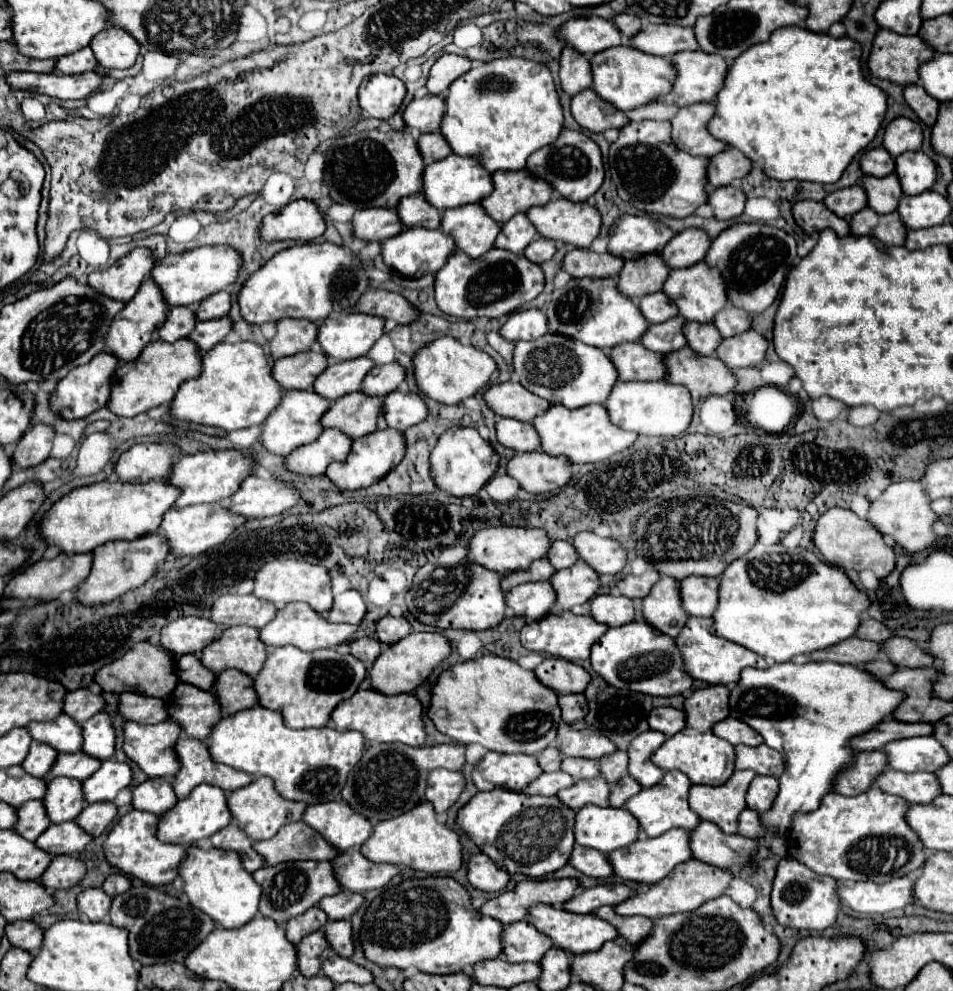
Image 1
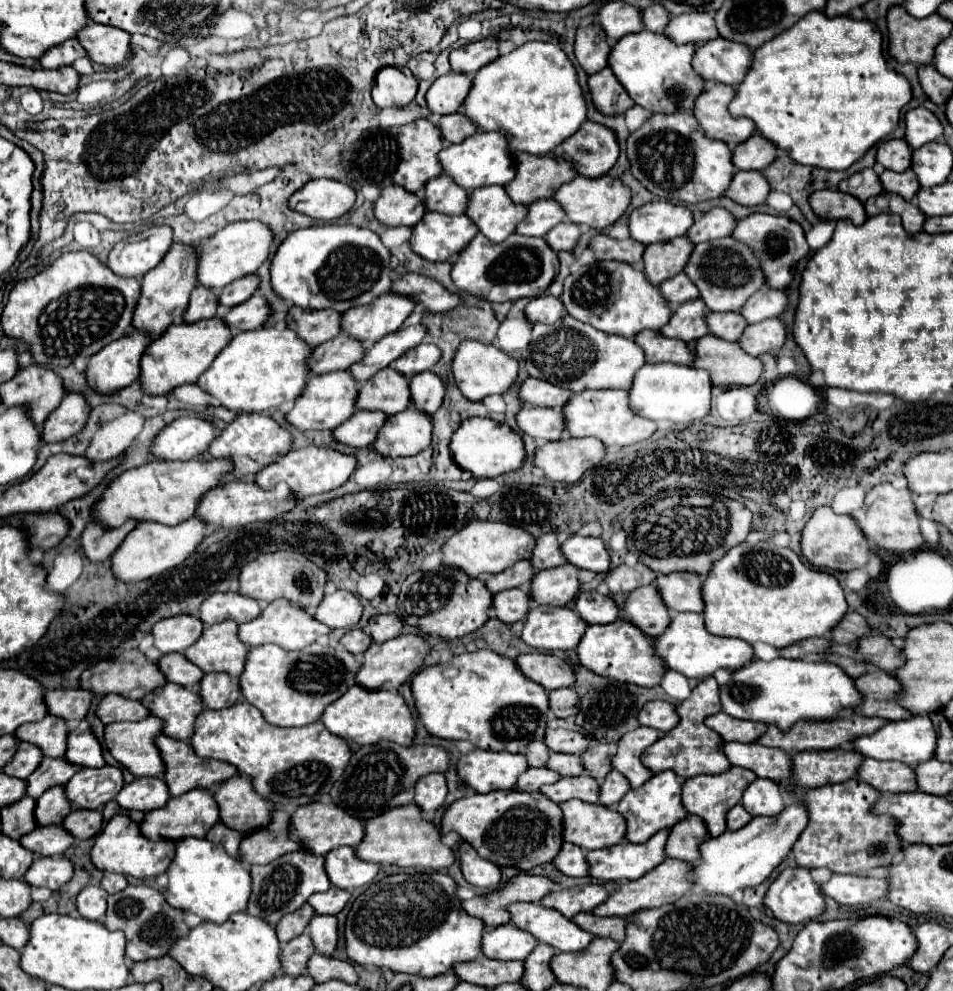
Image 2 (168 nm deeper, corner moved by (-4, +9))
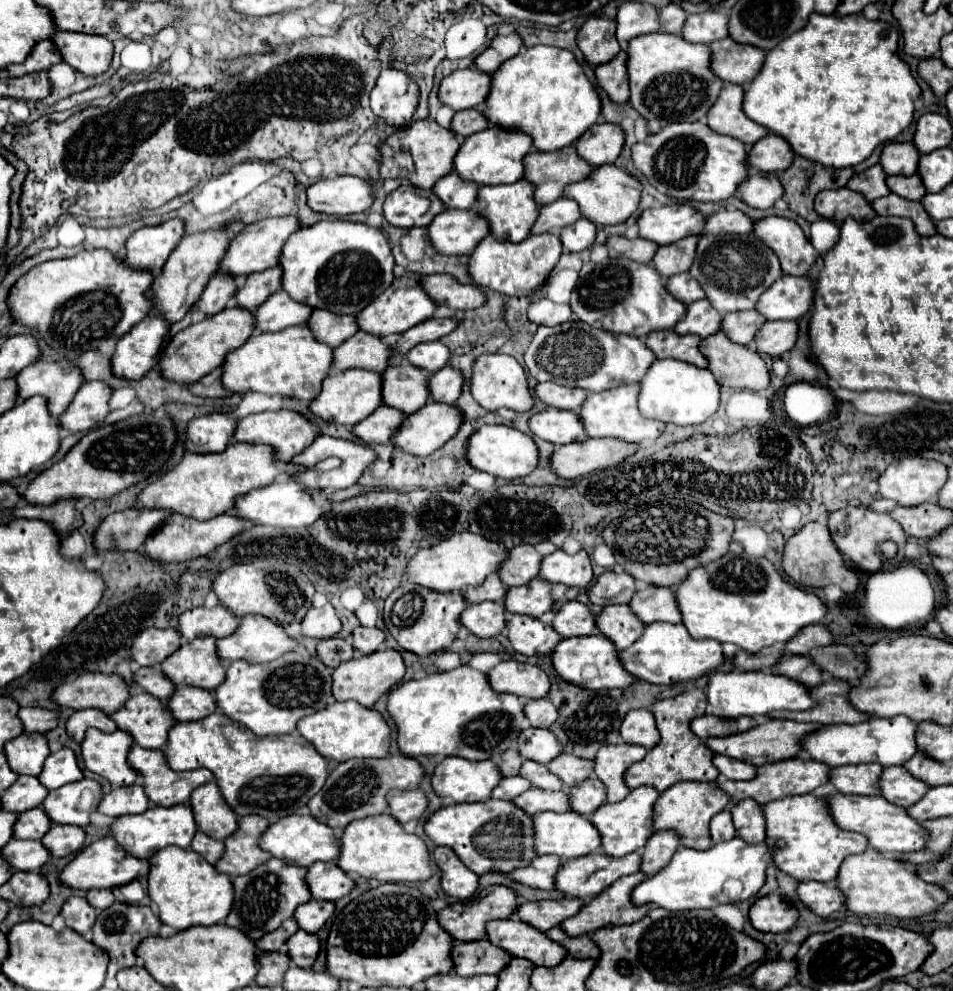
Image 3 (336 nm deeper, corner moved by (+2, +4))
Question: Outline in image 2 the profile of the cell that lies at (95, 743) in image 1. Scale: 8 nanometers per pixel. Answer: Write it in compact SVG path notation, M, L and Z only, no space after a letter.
M80 721L80 725L74 731L70 731L66 759L70 763L84 765L84 767L102 767L106 763L104 747L94 735L88 721Z

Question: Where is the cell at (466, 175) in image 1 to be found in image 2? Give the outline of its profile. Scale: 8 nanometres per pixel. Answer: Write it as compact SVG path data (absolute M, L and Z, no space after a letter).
M478 131L458 145L444 147L438 153L438 161L444 169L444 173L456 185L466 189L468 193L472 193L478 187L486 187L486 185L506 185L516 175L516 171L512 167L512 157L510 157L510 153L506 153L506 139L502 137L502 133Z

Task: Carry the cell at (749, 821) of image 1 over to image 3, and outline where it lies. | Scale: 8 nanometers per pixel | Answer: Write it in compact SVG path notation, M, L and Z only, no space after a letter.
M720 812L710 820L710 838L714 844L718 842L726 842L734 838L734 830L732 830L732 816L728 812Z

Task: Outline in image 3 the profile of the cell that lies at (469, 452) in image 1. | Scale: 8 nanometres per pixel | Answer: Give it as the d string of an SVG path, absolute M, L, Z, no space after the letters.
M482 426L468 440L468 458L476 470L494 474L504 480L514 480L528 476L538 466L538 446L528 434L512 426Z

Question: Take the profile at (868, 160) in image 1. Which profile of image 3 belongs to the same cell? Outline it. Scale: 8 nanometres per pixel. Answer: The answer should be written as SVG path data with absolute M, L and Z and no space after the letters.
M890 142L882 150L880 164L884 166L886 174L904 174L912 176L918 170L918 160L920 152L914 144L910 142Z

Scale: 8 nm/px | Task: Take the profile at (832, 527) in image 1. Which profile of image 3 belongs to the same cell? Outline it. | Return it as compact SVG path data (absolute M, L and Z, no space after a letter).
M808 522L786 542L784 554L782 554L782 570L802 588L824 588L828 584L836 584L846 594L858 588L856 572L844 564L842 554L838 554L836 546L832 546L828 526L820 522Z

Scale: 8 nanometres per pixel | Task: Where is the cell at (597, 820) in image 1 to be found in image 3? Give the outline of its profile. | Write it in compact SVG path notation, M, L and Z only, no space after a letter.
M572 810L564 812L564 814L556 814L556 812L536 814L532 818L532 824L534 824L534 852L536 852L536 856L554 854L562 862L566 862L570 858L580 858L580 856L598 852L598 848L600 848L600 836L596 834L596 828L592 826L592 822L580 814L574 814Z

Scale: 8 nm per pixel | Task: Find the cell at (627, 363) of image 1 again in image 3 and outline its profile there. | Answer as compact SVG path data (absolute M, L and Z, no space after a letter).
M658 330L646 338L648 348L658 358L676 358L684 362L692 362L696 366L708 366L708 360L700 352L698 336L680 336L674 330Z

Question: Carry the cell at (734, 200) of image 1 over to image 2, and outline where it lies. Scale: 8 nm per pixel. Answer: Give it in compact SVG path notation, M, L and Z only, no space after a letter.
M736 171L724 197L732 199L738 205L754 207L764 203L768 191L768 181L762 177L760 171Z

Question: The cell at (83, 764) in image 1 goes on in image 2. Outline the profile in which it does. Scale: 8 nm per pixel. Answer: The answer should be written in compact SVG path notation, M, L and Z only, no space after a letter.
M44 757L40 767L26 779L28 781L28 795L38 799L52 785L64 785L80 769L82 769L82 765L74 765L66 759Z

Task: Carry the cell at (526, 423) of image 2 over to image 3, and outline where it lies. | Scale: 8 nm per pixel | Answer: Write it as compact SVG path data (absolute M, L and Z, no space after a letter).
M548 408L540 414L534 414L528 424L536 436L556 446L562 446L568 442L580 442L588 438L584 424L580 420L580 414L572 410Z

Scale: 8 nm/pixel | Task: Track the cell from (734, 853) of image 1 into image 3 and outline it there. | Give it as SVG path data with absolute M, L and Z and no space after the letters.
M664 830L664 832L652 834L648 838L644 850L640 852L640 856L642 856L640 870L646 876L652 876L652 874L660 872L662 866L668 864L668 858L672 858L672 854L678 850L678 846L680 846L680 838L674 830L672 832Z

